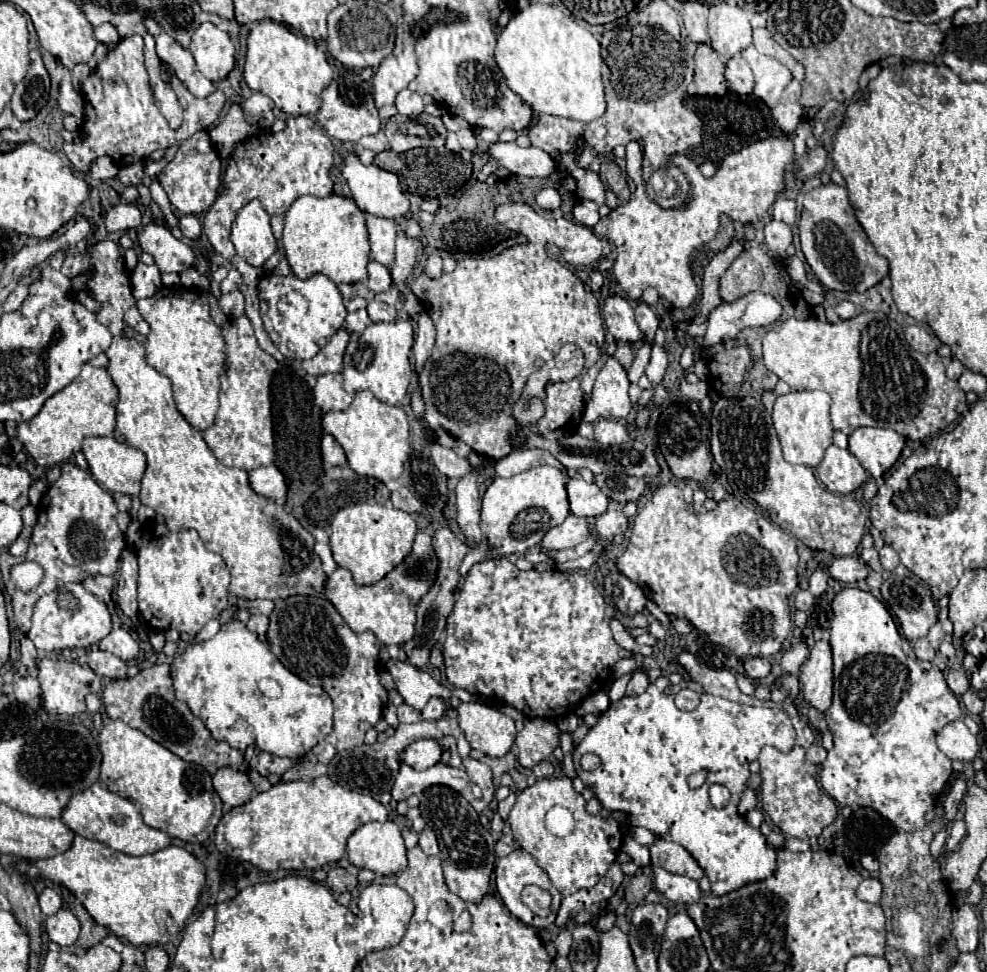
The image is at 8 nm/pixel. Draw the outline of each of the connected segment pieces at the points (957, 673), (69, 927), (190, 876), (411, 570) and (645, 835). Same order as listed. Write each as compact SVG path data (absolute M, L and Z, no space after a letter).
M949 670L947 672L947 686L957 694L965 694L969 690L969 678L965 674L965 670Z
M62 907L57 914L47 916L45 920L45 930L49 938L59 944L61 948L67 948L75 944L77 936L80 934L80 923L71 910Z
M75 836L71 848L55 858L39 860L35 864L21 864L21 874L27 874L31 878L45 878L53 880L57 884L67 886L87 908L87 912L93 916L93 920L107 930L111 930L115 936L129 940L135 946L163 946L175 940L185 928L187 918L193 914L193 908L199 902L199 894L205 886L205 866L185 848L179 846L167 846L159 852L145 854L145 856L129 856L117 850L111 850L107 844L89 840L83 836Z
M417 532L409 556L399 566L395 566L383 580L369 586L359 586L353 582L353 576L347 568L337 568L329 576L325 596L329 602L333 602L333 606L339 610L339 614L343 616L351 630L355 632L371 630L385 646L405 644L415 634L417 604L433 586L437 568L439 560L435 556L431 536L427 532Z
M633 828L631 838L643 846L649 846L655 840L655 834L651 834L651 830L647 830L647 828Z

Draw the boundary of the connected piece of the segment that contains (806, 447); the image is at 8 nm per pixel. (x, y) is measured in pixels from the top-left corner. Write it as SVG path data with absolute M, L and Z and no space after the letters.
M801 390L777 396L771 416L781 440L783 456L789 464L805 464L815 468L823 460L823 452L827 450L827 446L831 446L831 436L833 436L829 406L831 406L831 396L823 390Z

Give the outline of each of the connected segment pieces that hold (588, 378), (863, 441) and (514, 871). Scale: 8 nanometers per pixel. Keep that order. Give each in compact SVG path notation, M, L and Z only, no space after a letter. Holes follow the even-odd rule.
M603 352L601 356L599 356L599 360L583 374L583 378L581 378L581 388L583 388L583 392L587 394L587 396L591 396L591 388L593 388L593 382L595 382L595 376L597 376L597 372L601 370L601 366L603 366L603 362L607 362L607 354Z
M857 428L849 436L849 450L851 450L851 454L855 454L855 458L859 458L859 464L875 480L879 480L897 462L903 446L905 446L905 438L901 434L897 434L895 430L889 430L889 428Z
M513 850L509 856L499 858L499 862L497 862L497 866L495 866L495 876L497 876L497 878L495 878L497 892L499 892L501 900L503 900L503 904L505 904L507 910L509 910L511 914L515 914L521 922L525 922L525 924L529 924L529 926L533 926L533 928L547 928L549 924L555 922L559 904L561 904L561 894L559 894L559 890L553 888L553 884L551 884L547 872L533 860L531 854L527 854L525 850ZM527 884L537 884L537 886L545 888L547 892L551 892L551 896L553 896L553 904L551 904L551 914L549 914L547 918L535 916L535 914L521 902L521 890L523 890L523 886L527 886Z

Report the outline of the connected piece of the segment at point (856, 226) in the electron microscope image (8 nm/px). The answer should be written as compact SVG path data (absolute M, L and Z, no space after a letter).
M827 184L805 194L799 220L799 236L801 250L811 270L829 290L865 292L889 274L889 262L887 258L879 256L873 244L867 240L865 230L853 214L853 206L849 204L849 192L845 186Z

